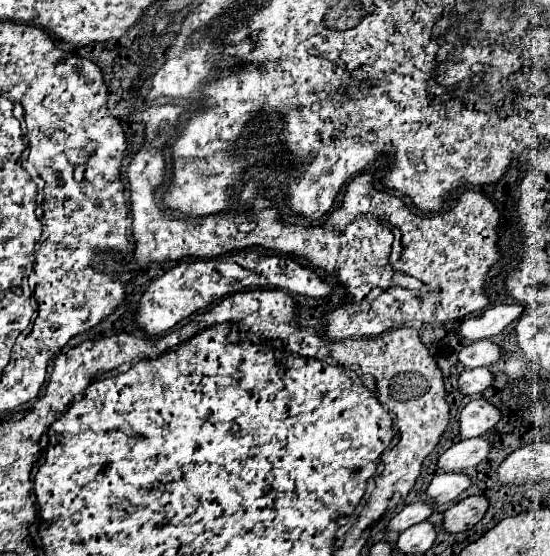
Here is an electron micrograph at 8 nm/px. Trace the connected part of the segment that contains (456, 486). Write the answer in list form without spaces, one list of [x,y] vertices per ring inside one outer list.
[[[441,473],[435,475],[425,491],[429,503],[433,505],[445,505],[457,499],[467,487],[471,485],[469,477],[463,473]]]

